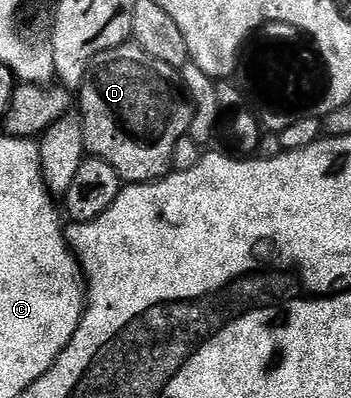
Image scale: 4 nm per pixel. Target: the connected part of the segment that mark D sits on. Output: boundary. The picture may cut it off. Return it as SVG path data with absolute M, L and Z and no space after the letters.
M133 44L117 46L90 61L90 70L80 91L80 121L86 153L112 164L123 183L145 184L167 177L176 144L191 133L196 110L184 89L184 78L178 74L181 73L175 67L165 66Z

